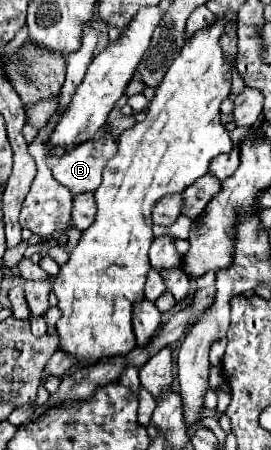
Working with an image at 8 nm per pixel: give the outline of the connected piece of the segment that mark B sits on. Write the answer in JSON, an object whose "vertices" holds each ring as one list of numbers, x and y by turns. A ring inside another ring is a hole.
{"vertices":[[107,126,95,134,93,140,69,150,53,168,53,178,61,182,73,196,95,192,101,184,101,172,109,158,117,154,117,140,111,138]]}

